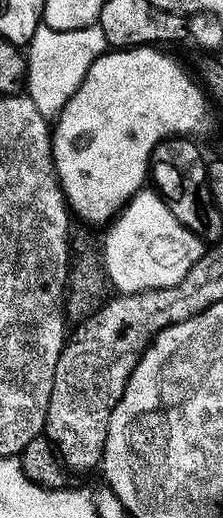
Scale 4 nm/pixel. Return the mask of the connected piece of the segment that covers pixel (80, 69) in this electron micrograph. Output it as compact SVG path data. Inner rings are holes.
M39 23L32 35L29 35L29 46L26 46L28 60L27 80L25 82L26 96L34 101L34 106L41 112L44 119L53 121L60 114L62 108L69 102L70 96L85 80L86 72L95 65L101 55L109 49L106 36L103 35L100 25L84 26L82 29L54 29L48 25Z

